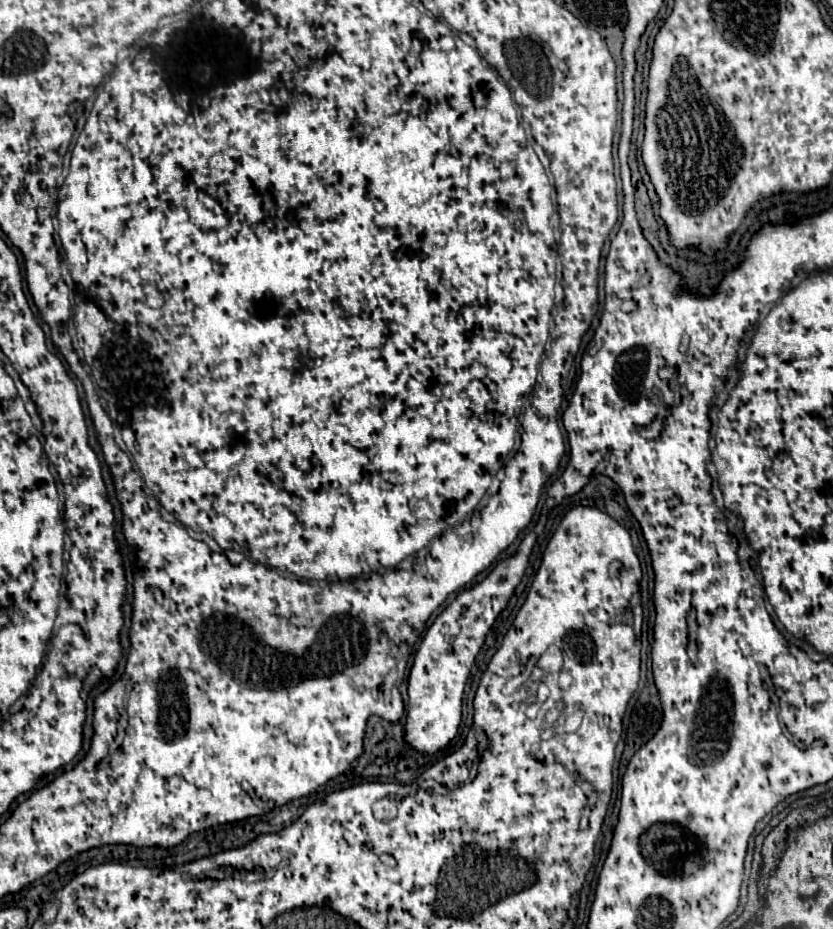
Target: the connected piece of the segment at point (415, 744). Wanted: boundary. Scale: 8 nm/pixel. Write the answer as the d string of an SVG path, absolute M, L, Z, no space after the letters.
M544 507L541 513L531 533L527 533L519 543L517 553L505 561L499 561L495 569L477 587L461 591L455 597L455 601L437 615L435 623L423 637L413 659L413 667L409 671L409 707L405 719L405 741L417 753L433 755L441 751L457 735L461 723L461 699L471 665L491 625L495 623L497 615L507 607L509 597L513 595L515 587L525 575L533 543L545 528L549 509Z

